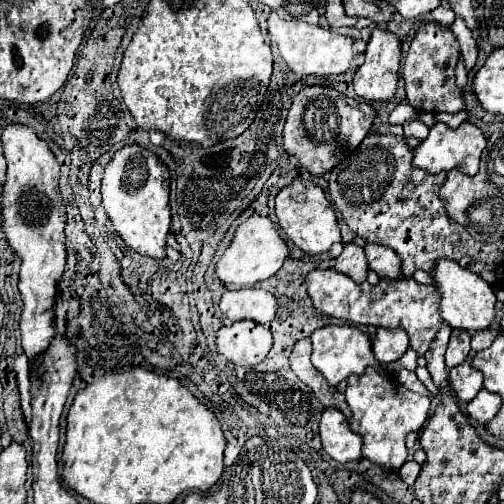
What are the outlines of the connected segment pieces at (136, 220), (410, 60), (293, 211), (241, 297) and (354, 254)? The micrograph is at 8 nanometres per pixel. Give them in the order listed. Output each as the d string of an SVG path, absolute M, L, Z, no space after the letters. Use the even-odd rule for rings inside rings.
M127 145L119 149L107 163L101 183L103 207L125 243L143 253L161 259L165 255L165 237L169 233L169 169L153 153L141 145Z
M425 23L419 27L403 65L405 93L411 107L429 113L439 113L439 111L457 113L465 109L461 99L461 89L455 85L457 55L459 55L459 43L449 27L441 27L435 23Z
M291 183L289 187L283 187L275 197L275 215L285 237L307 255L325 253L331 249L331 245L341 241L333 205L327 201L323 189L315 183Z
M235 289L221 295L219 309L229 321L253 319L261 325L269 325L277 311L277 299L271 291L263 289Z
M347 243L341 251L341 255L335 259L335 269L339 273L345 273L347 277L351 277L355 283L363 283L367 279L367 271L369 271L363 247L357 243Z

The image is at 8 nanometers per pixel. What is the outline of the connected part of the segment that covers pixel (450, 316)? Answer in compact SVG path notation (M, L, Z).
M439 259L437 267L435 267L435 279L437 279L437 287L441 289L441 315L445 319L445 323L451 329L465 329L465 331L483 331L489 329L495 323L495 291L493 287L481 279L479 275L471 273L469 269L461 267L459 263L451 261L451 259Z

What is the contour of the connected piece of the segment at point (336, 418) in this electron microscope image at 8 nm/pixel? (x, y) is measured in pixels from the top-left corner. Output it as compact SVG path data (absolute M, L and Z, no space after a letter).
M325 409L319 425L319 435L323 441L323 449L337 463L349 463L361 459L363 437L351 431L349 421L341 415L339 409Z

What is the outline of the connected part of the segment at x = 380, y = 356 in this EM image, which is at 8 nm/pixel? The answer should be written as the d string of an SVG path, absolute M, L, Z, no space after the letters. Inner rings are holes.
M397 327L397 329L379 329L373 333L371 337L371 347L373 347L373 355L379 363L387 365L391 361L397 361L405 349L409 347L409 339L407 333Z

